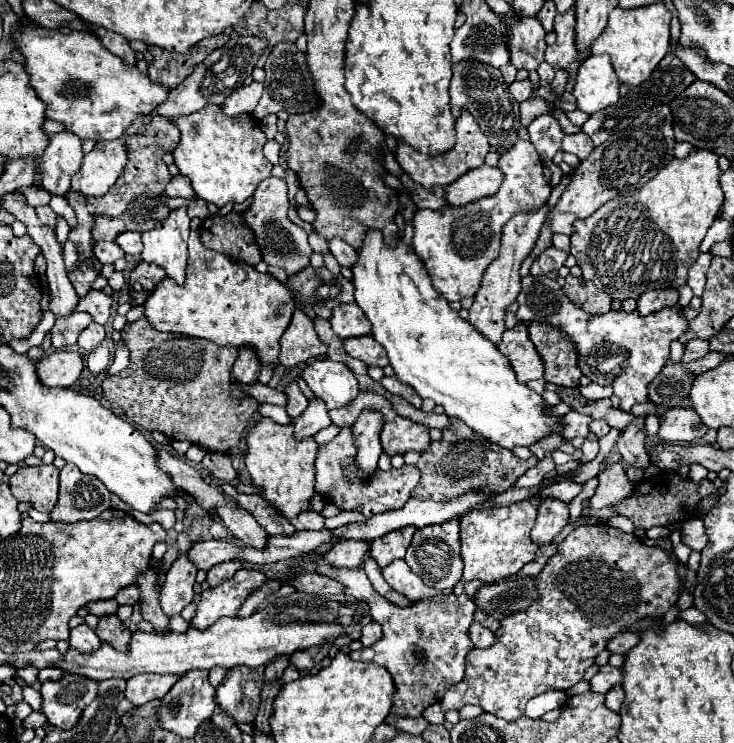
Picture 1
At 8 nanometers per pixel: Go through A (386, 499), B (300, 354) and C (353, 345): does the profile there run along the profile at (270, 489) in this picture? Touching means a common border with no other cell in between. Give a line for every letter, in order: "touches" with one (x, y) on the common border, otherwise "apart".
A: touches (315, 470)
B: apart
C: apart

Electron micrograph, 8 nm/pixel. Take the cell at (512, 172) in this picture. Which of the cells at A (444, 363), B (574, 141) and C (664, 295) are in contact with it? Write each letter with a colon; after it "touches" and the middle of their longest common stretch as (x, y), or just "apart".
A: touches (429, 275)
B: apart
C: apart

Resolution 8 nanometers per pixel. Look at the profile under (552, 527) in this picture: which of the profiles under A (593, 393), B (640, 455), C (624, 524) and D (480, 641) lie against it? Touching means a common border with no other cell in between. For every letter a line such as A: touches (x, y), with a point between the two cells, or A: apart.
A: apart
B: apart
C: apart
D: apart

